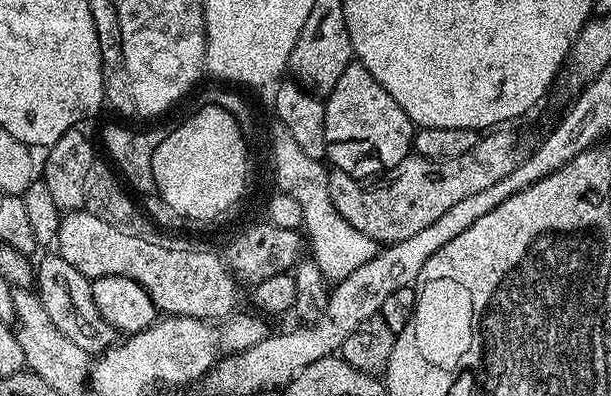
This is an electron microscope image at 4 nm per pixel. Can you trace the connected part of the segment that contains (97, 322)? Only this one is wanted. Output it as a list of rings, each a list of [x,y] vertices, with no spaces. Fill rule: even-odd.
[[[51,253],[37,263],[33,271],[33,287],[41,305],[45,305],[45,313],[49,313],[49,321],[53,321],[53,325],[57,325],[57,329],[61,329],[61,333],[65,333],[65,337],[69,337],[69,341],[73,341],[73,345],[81,345],[81,349],[85,349],[88,356],[98,357],[108,347],[115,346],[117,342],[116,329],[113,325],[109,325],[109,321],[105,321],[105,317],[101,317],[101,313],[93,301],[91,280],[85,278],[81,273],[77,273],[77,269],[73,269],[73,265],[69,265],[69,261],[62,259],[58,253]]]

